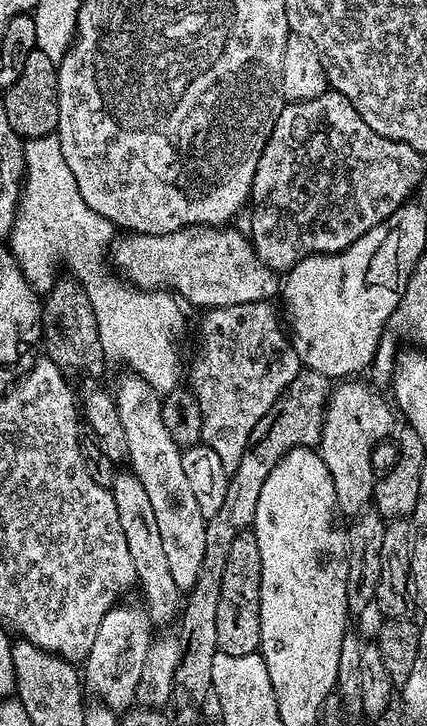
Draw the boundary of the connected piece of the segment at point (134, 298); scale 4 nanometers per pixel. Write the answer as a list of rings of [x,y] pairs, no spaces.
[[[59,135],[24,140],[24,183],[20,190],[16,216],[12,219],[12,231],[6,240],[22,274],[28,280],[35,281],[40,272],[40,264],[48,264],[51,260],[65,264],[72,271],[69,273],[86,290],[94,306],[98,338],[102,338],[105,353],[109,357],[117,356],[118,359],[125,360],[132,367],[129,369],[141,376],[155,392],[167,394],[181,383],[180,347],[184,344],[184,312],[180,309],[182,304],[171,291],[139,288],[119,275],[112,276],[110,249],[117,232],[116,225],[86,204],[86,198],[80,193],[78,182],[66,164],[66,154],[62,154]]]

